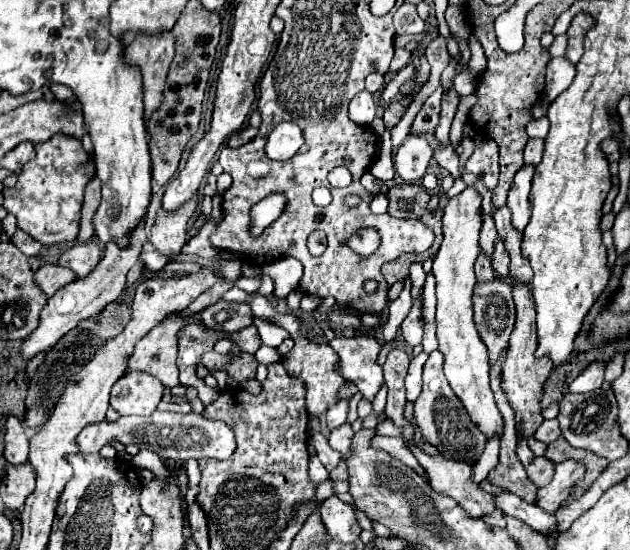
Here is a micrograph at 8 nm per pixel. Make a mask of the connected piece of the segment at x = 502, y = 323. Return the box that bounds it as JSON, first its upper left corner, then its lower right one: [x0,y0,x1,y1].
[474,277,516,365]

